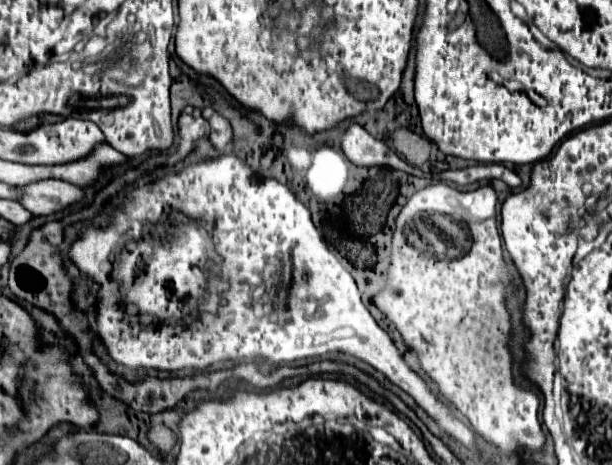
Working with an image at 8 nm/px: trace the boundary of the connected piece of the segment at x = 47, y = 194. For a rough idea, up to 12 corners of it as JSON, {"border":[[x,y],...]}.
{"border":[[57,179],[21,187],[19,203],[53,215],[83,201],[79,187]]}

